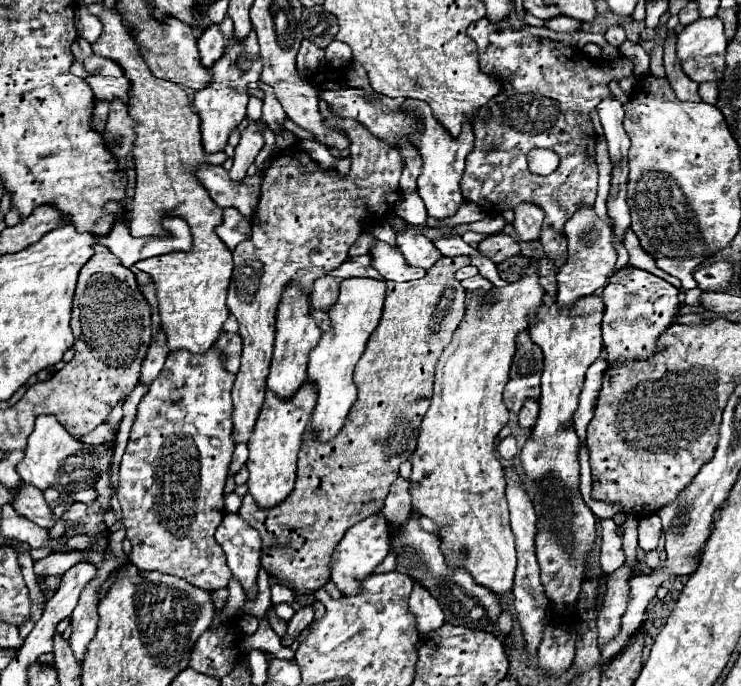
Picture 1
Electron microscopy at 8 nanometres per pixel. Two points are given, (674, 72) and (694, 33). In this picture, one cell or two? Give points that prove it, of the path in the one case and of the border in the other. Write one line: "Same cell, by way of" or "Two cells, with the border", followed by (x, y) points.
Two cells, with the border (677, 35), (676, 51), (682, 69), (684, 70), (684, 73), (686, 73), (686, 75), (693, 82), (699, 84)

